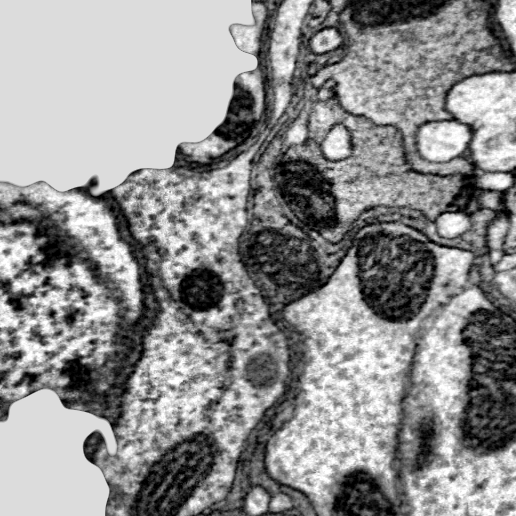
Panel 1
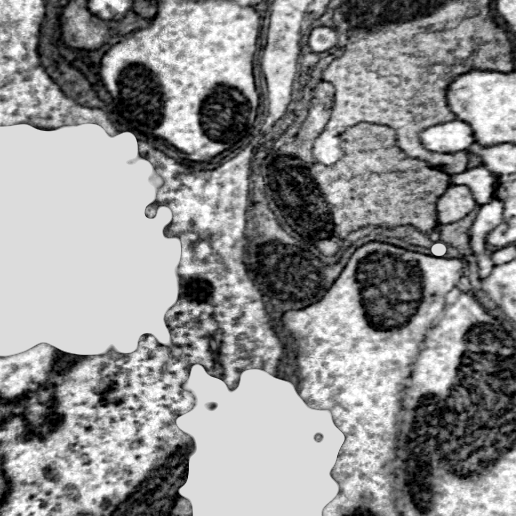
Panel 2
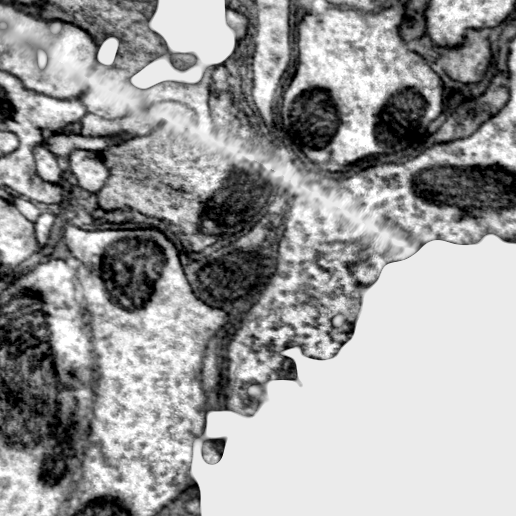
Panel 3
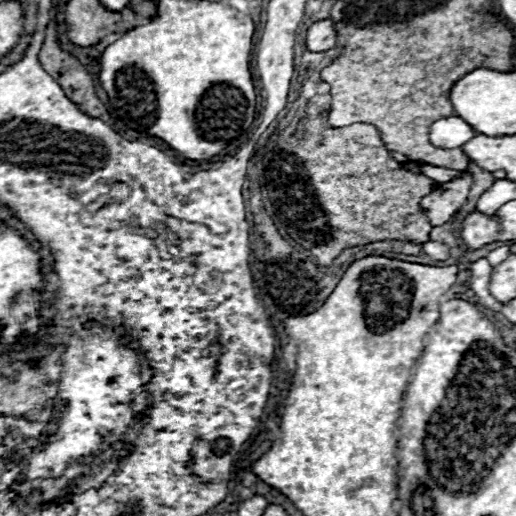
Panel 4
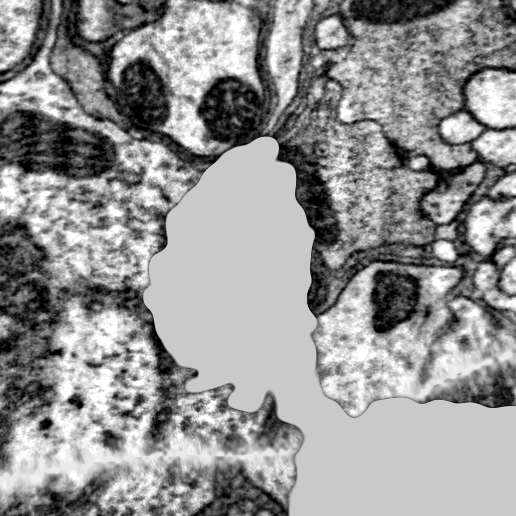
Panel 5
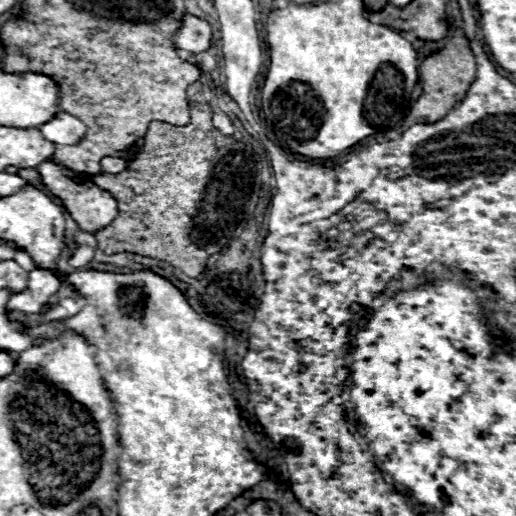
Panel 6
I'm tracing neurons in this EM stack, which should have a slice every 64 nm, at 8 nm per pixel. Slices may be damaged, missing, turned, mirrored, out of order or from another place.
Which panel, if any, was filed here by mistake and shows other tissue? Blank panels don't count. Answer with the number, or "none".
none

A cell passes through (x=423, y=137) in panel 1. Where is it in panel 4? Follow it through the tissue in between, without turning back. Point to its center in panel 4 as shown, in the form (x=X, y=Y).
(x=452, y=132)

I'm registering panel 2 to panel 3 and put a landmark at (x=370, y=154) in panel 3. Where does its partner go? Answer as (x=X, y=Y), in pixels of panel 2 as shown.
(x=160, y=137)

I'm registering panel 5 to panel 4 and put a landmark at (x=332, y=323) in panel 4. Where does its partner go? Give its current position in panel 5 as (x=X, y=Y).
(x=342, y=321)

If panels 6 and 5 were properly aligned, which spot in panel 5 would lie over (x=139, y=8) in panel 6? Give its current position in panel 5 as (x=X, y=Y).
(x=386, y=6)

